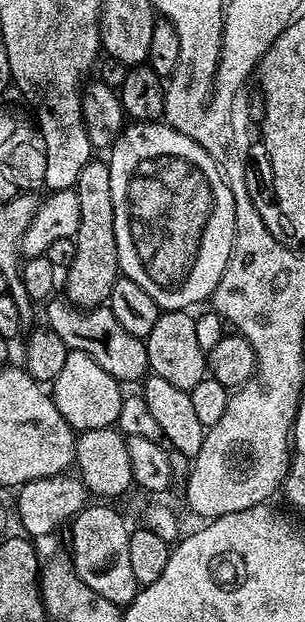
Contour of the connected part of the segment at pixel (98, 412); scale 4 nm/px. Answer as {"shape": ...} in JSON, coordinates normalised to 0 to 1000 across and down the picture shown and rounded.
{"shape":[[[220,563],[210,593],[197,593],[170,617],[170,640],[210,677],[223,677],[223,683],[239,686],[246,695],[266,696],[374,686],[384,682],[407,640],[407,629],[397,625],[403,627],[390,611],[341,600],[341,593],[328,593],[328,587],[315,587],[315,580],[289,574],[289,568]]]}

